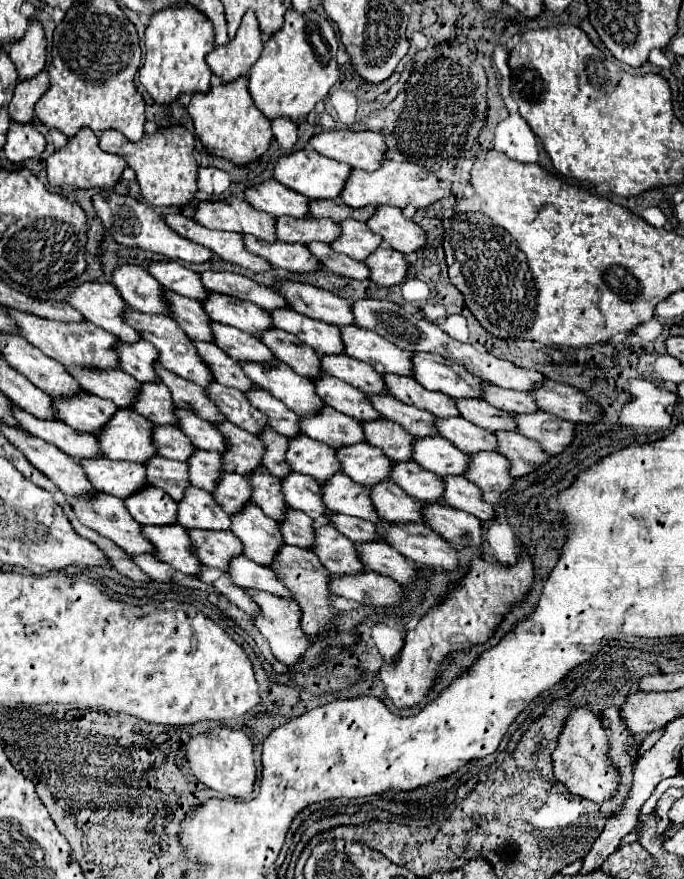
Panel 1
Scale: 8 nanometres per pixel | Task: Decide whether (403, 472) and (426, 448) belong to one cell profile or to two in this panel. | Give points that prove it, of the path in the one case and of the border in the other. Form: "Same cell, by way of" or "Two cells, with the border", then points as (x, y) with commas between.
Two cells, with the border (412, 460), (427, 469), (427, 471), (432, 471), (444, 478)

